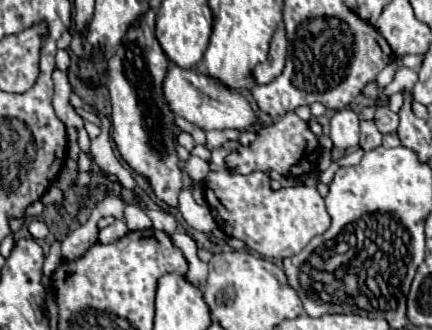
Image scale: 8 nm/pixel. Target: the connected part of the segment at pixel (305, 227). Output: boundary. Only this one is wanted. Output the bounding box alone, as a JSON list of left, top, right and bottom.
[204,170,330,260]

